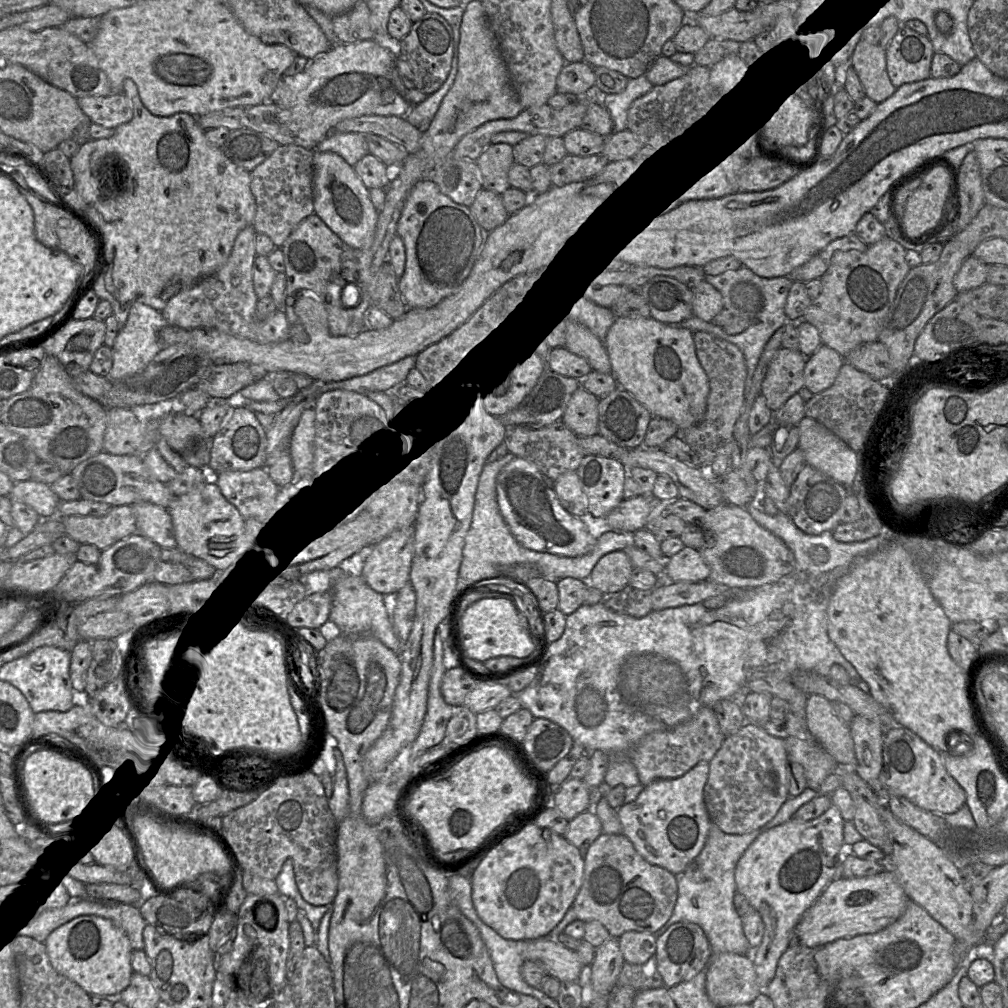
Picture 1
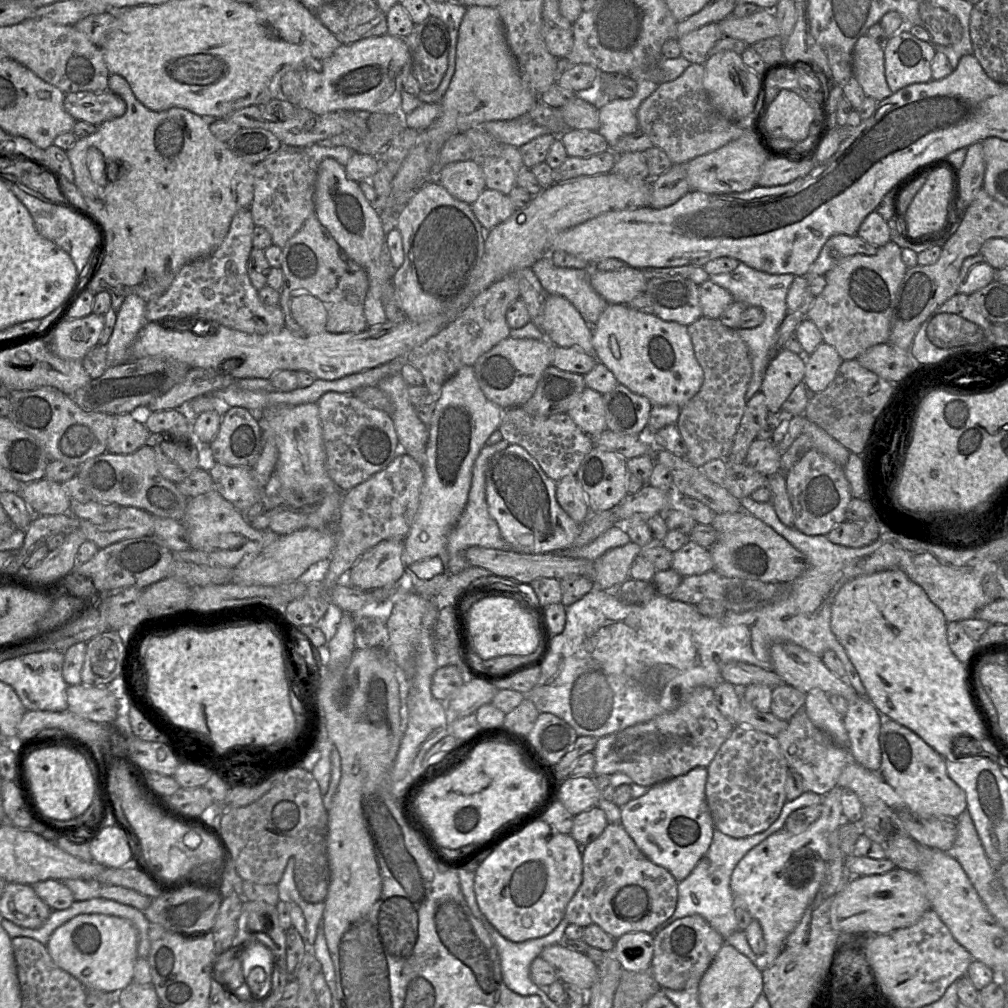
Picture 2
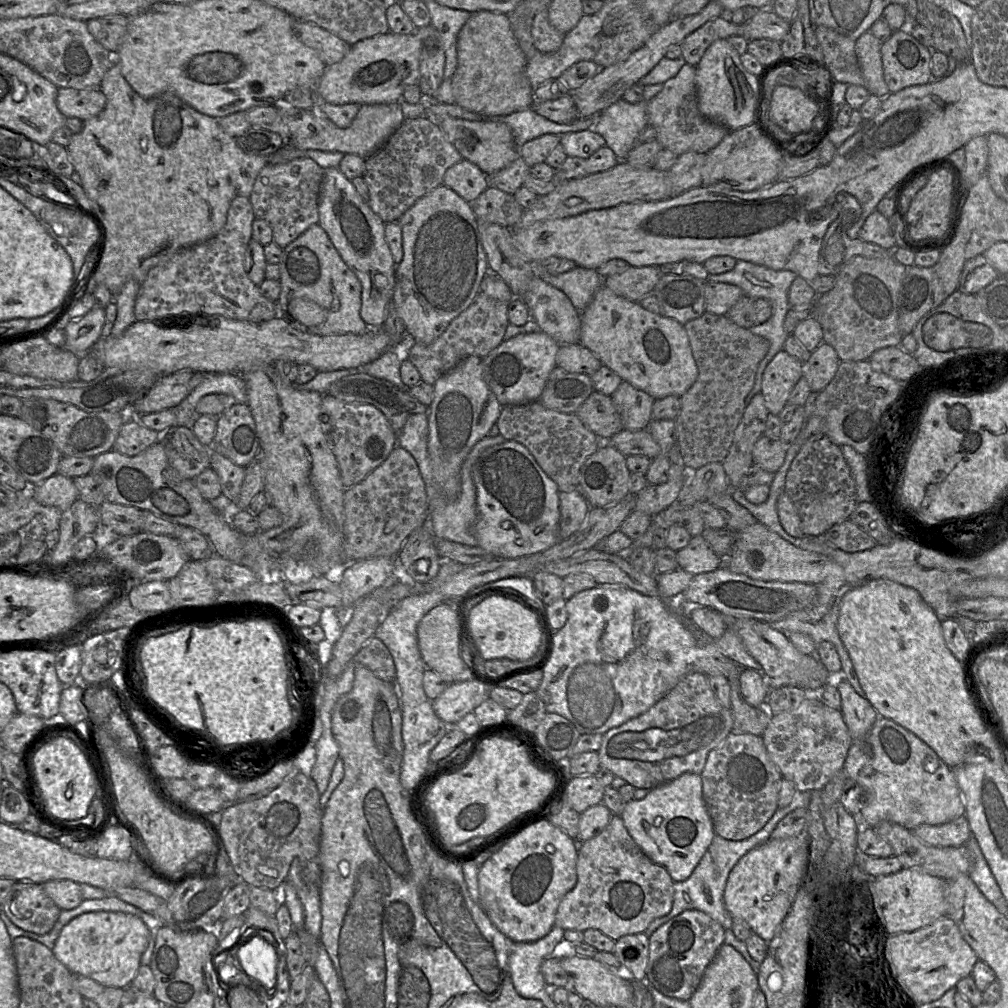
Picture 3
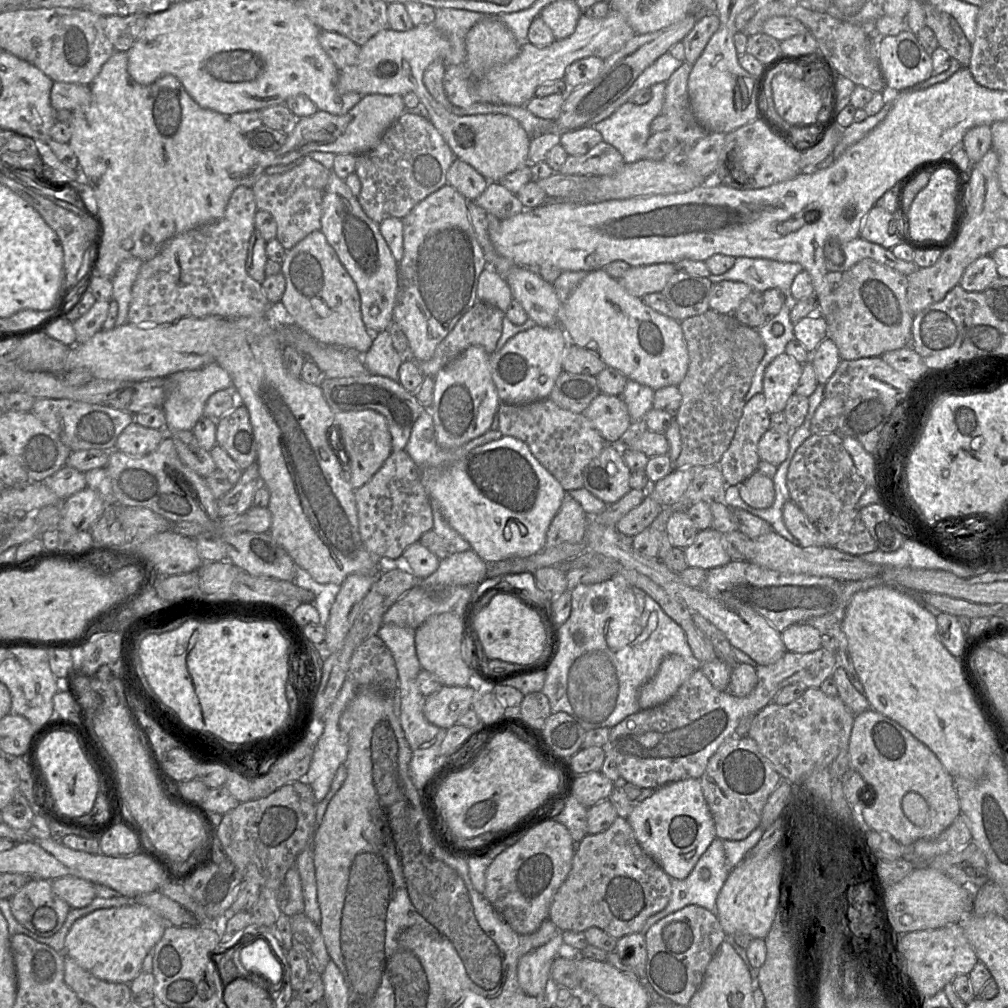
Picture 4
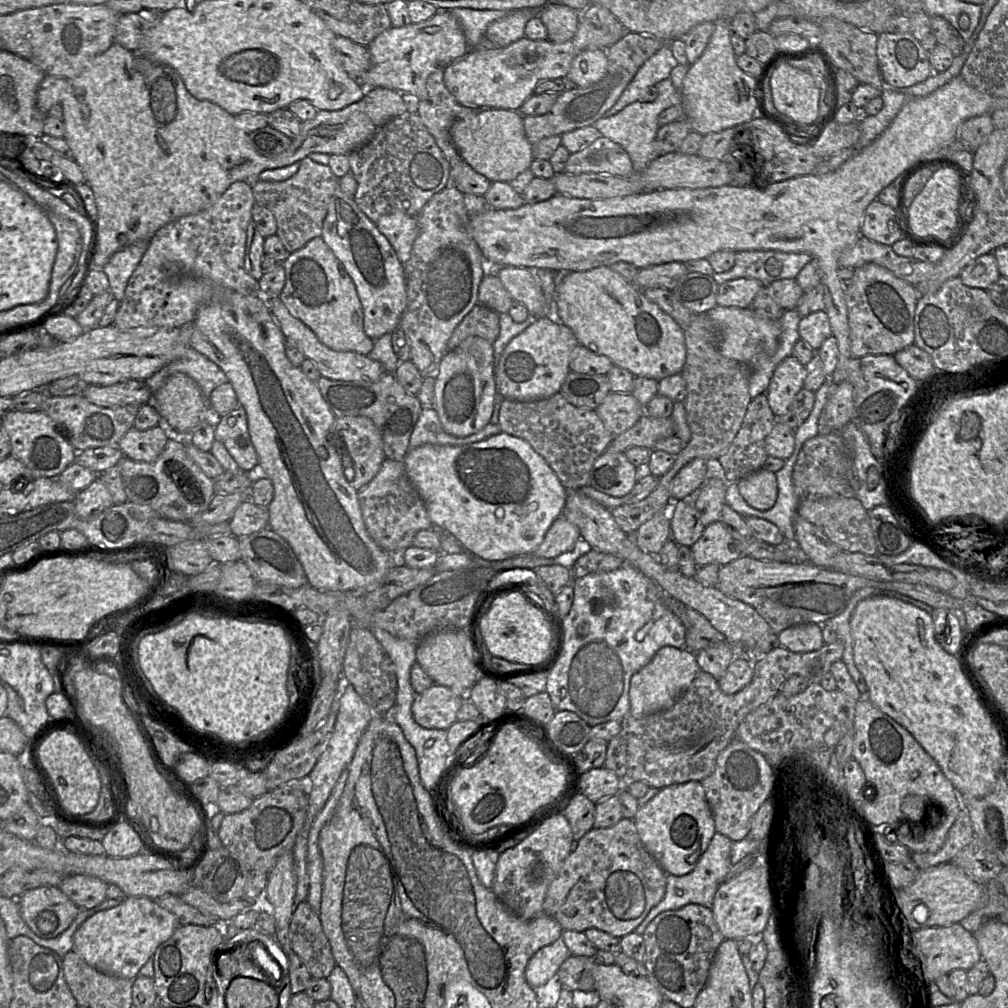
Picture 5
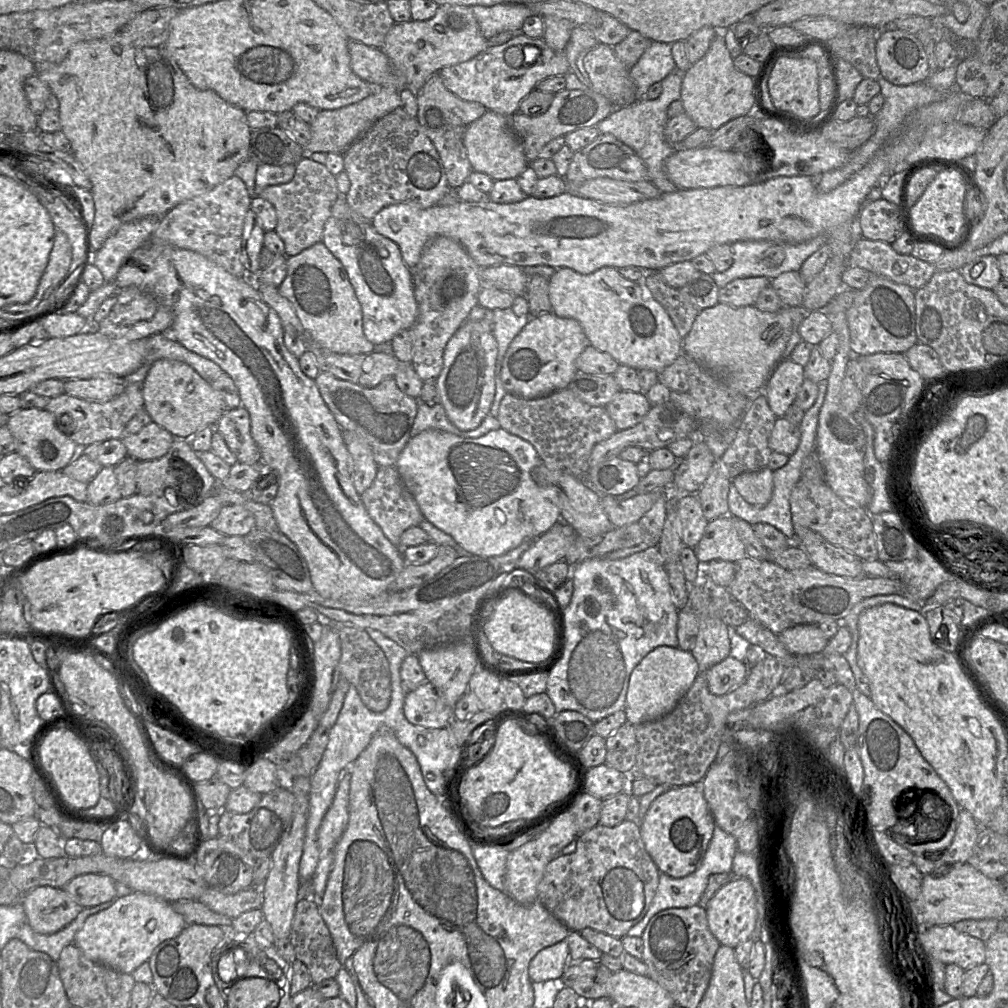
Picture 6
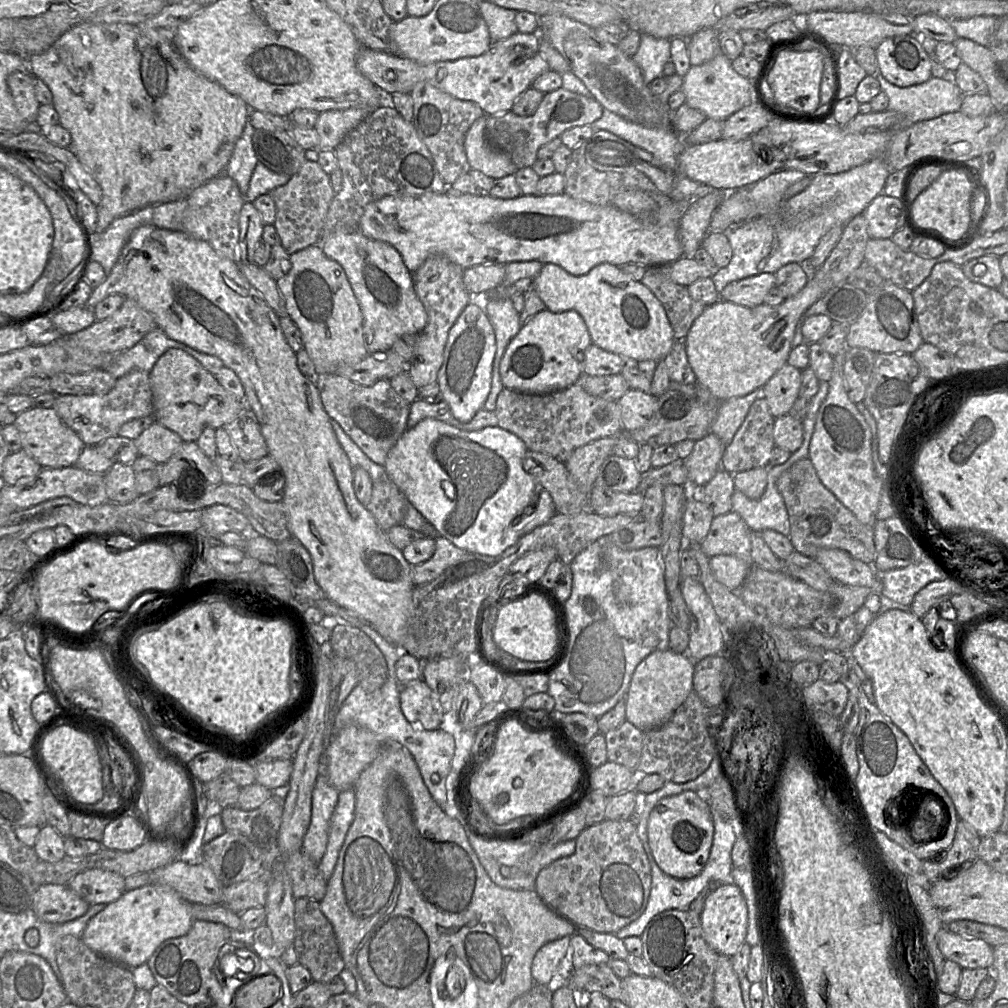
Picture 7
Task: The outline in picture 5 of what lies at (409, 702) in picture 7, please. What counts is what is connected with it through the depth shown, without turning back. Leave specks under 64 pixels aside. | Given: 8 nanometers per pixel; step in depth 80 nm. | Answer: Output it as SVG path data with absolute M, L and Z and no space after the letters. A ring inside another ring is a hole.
M433 684L417 694L411 712L415 722L425 729L447 730L456 720L464 698L450 688Z

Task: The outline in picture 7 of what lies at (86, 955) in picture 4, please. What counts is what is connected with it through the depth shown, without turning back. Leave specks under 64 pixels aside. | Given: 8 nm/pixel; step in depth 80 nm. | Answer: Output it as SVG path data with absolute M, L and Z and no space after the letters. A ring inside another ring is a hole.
M149 883L125 891L119 899L108 904L89 920L81 939L97 954L133 969L147 963L164 941L184 936L190 931L194 923L190 904L171 887Z

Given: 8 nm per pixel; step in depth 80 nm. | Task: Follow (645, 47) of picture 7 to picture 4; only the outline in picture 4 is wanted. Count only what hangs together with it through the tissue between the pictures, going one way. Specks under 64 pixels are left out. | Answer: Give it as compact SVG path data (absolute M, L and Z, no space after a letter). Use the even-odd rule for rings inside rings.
M666 52L639 75L623 96L617 99L608 109L588 121L584 126L593 127L600 121L611 116L623 104L629 102L640 90L650 88L660 82L667 82L673 72L678 69L682 63L683 61L674 58L670 52Z

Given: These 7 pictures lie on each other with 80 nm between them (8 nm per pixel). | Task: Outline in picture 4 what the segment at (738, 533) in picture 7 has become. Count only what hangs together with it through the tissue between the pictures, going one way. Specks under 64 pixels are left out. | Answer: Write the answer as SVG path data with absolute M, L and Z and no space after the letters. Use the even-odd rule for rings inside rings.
M712 527L699 531L694 542L684 549L688 567L705 570L724 566L731 560L722 544L722 533Z

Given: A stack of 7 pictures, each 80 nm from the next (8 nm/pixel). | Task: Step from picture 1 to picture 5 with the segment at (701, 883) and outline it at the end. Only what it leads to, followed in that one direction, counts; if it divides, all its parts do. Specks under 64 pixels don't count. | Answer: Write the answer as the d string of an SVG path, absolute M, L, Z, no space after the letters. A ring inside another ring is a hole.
M715 832L705 852L699 858L695 868L683 876L666 874L666 890L662 900L654 906L645 919L633 931L642 935L646 927L660 913L668 910L677 910L687 904L699 904L708 908L712 907L715 893L721 883L727 879L731 866L738 863L747 854L759 848L759 842L751 838L732 841L727 836Z

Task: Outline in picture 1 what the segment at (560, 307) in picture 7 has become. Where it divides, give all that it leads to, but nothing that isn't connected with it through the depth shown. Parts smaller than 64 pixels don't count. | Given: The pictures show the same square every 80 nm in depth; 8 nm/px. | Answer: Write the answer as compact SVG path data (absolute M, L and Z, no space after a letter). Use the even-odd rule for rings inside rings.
M617 317L603 345L617 385L628 391L652 417L670 420L679 429L687 429L703 420L709 381L696 355L690 330L652 317Z

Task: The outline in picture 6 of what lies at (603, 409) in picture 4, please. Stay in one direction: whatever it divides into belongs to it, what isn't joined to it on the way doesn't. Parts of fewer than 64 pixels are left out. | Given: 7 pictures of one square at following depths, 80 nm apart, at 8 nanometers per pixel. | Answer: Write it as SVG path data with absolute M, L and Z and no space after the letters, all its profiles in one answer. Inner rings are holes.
M620 391L605 408L617 430L626 430L639 424L651 405L647 396L640 392Z

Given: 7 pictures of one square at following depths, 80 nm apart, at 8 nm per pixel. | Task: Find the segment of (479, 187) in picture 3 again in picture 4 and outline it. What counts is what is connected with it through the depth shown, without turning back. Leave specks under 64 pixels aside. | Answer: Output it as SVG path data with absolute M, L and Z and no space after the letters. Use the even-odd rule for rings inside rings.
M456 158L447 172L447 183L468 201L475 201L487 188L489 181L471 165Z

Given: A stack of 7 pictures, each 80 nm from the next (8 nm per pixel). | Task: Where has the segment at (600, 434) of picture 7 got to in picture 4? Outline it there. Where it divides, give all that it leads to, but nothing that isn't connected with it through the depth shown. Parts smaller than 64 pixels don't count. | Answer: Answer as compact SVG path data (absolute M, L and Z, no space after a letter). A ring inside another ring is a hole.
M548 398L529 403L501 402L498 424L498 430L503 435L525 442L535 458L559 481L567 493L584 487L584 469L607 444L583 413L563 409Z

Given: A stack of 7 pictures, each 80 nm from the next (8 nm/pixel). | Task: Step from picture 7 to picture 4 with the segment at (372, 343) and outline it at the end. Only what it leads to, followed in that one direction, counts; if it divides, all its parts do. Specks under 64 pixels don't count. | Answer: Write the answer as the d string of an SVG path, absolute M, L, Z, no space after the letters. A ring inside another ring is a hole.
M331 171L331 174L329 176L329 181L327 184L326 192L323 197L322 202L322 216L321 216L321 231L325 235L328 243L334 248L335 252L337 253L339 260L349 273L349 275L352 277L352 279L355 281L359 294L361 299L361 317L365 324L365 327L367 329L367 332L373 333L372 335L372 341L374 340L374 336L382 331L387 331L387 328L389 327L390 323L393 321L393 311L394 306L396 303L396 297L398 292L398 262L393 257L393 254L385 241L384 237L382 236L380 232L379 224L374 222L371 218L369 218L364 210L362 209L358 198L354 196L350 190L350 188L346 185L345 181L339 178L333 171Z

